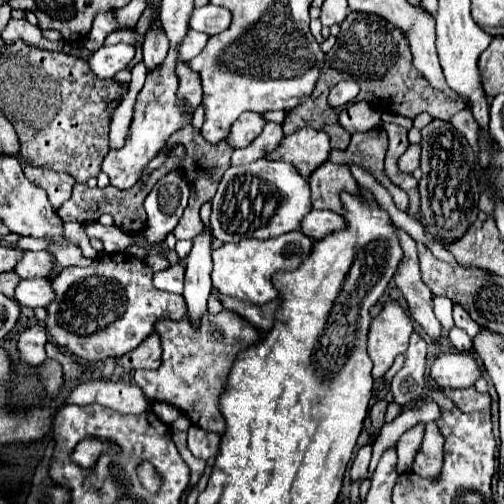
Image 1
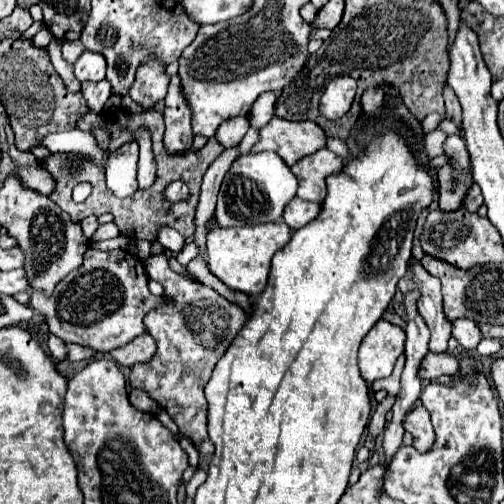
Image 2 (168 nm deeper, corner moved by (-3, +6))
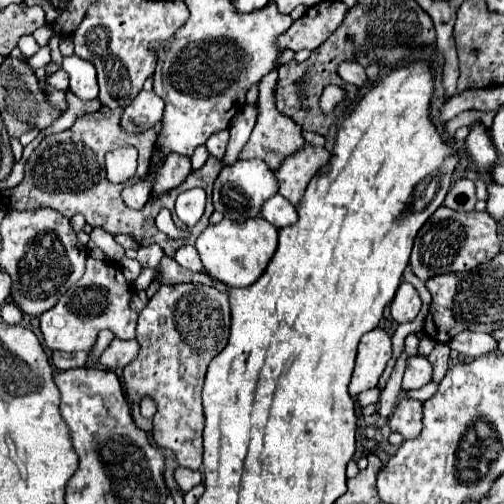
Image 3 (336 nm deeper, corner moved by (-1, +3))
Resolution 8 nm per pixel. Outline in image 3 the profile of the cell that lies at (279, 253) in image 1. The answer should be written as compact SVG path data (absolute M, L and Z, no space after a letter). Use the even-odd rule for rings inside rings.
M261 217L247 219L243 223L223 219L217 225L209 225L199 235L195 247L211 277L215 277L231 287L249 287L261 277L267 263L271 261L271 257L277 249L277 235L279 235L279 231Z

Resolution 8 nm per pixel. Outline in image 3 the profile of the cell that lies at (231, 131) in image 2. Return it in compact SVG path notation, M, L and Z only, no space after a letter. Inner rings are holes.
M217 131L217 135L211 135L211 139L205 143L209 155L213 155L215 159L223 161L225 157L225 149L227 149L227 141L229 141L229 131Z

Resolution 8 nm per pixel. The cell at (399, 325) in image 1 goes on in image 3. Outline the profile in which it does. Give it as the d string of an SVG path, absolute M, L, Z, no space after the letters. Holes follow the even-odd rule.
M373 329L361 337L355 371L349 383L349 395L355 397L377 385L387 361L391 359L391 337L383 329Z

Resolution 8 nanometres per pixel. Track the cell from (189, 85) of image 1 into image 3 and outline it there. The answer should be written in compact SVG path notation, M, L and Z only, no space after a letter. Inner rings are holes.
M169 155L169 159L165 159L165 163L161 163L159 169L151 167L151 171L159 171L157 183L153 185L153 197L159 197L179 187L187 179L187 175L191 173L191 161L183 155Z

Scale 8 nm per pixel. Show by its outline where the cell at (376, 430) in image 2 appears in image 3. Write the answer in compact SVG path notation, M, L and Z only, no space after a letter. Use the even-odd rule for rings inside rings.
M403 349L403 353L395 361L395 367L393 367L393 373L391 373L391 377L387 381L387 387L381 391L381 397L379 397L379 415L383 415L383 417L389 417L393 413L393 407L397 405L397 397L401 393L401 377L403 377L403 371L405 371L407 357L409 355Z

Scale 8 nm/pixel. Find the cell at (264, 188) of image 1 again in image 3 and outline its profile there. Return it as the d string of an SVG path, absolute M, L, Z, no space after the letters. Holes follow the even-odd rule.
M249 159L249 161L237 161L233 165L225 165L219 173L215 187L213 187L213 205L215 211L223 213L231 221L245 221L251 217L259 217L261 201L269 199L269 195L277 193L277 179L273 179L273 173L261 159Z

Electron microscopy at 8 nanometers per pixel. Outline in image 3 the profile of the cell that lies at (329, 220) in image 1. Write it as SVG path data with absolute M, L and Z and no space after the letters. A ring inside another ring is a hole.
M273 195L261 205L261 217L275 227L285 227L297 221L297 211L285 197Z

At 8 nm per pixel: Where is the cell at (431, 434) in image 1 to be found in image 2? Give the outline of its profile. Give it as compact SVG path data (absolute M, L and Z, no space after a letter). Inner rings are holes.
M415 404L415 408L405 416L403 428L413 434L413 446L417 452L429 452L431 446L435 444L435 430L431 424L429 412L421 406Z

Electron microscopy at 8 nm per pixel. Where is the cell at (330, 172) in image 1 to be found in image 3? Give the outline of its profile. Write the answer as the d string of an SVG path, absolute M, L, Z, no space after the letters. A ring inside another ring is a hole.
M303 145L303 149L289 155L275 171L275 179L279 183L279 195L289 199L293 205L297 205L301 193L305 193L309 179L327 161L329 161L329 151L325 147Z

